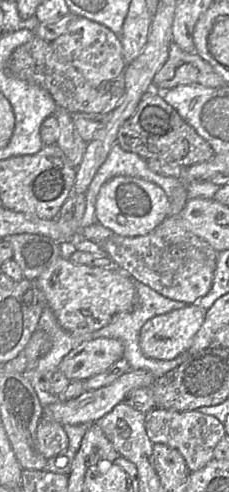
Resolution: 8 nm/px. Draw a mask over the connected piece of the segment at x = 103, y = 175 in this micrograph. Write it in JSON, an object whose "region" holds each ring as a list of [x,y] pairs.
{"region":[[[115,143],[105,161],[97,170],[85,193],[86,207],[79,223],[79,229],[84,229],[97,222],[95,204],[100,188],[108,180],[117,176],[129,176],[147,180],[158,185],[169,198],[181,180],[165,177],[151,171],[147,161],[135,153],[124,151]]]}

